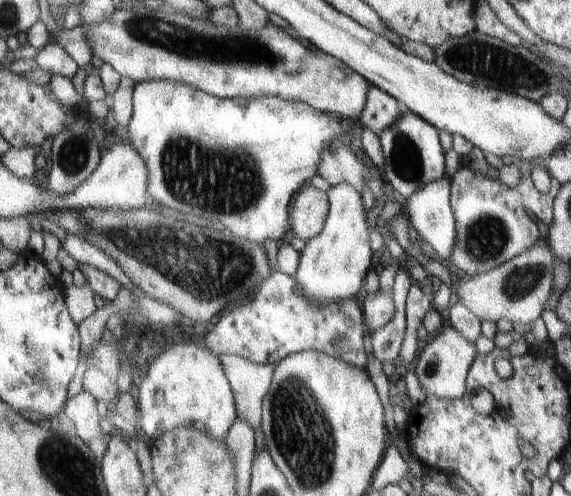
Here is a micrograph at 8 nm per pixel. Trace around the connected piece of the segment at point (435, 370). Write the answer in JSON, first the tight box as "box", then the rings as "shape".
{"box":[415,326,476,399],"shape":[[[448,326],[438,333],[420,354],[415,375],[427,395],[438,399],[462,399],[467,394],[467,378],[475,363],[476,344],[468,343],[456,329]]]}

